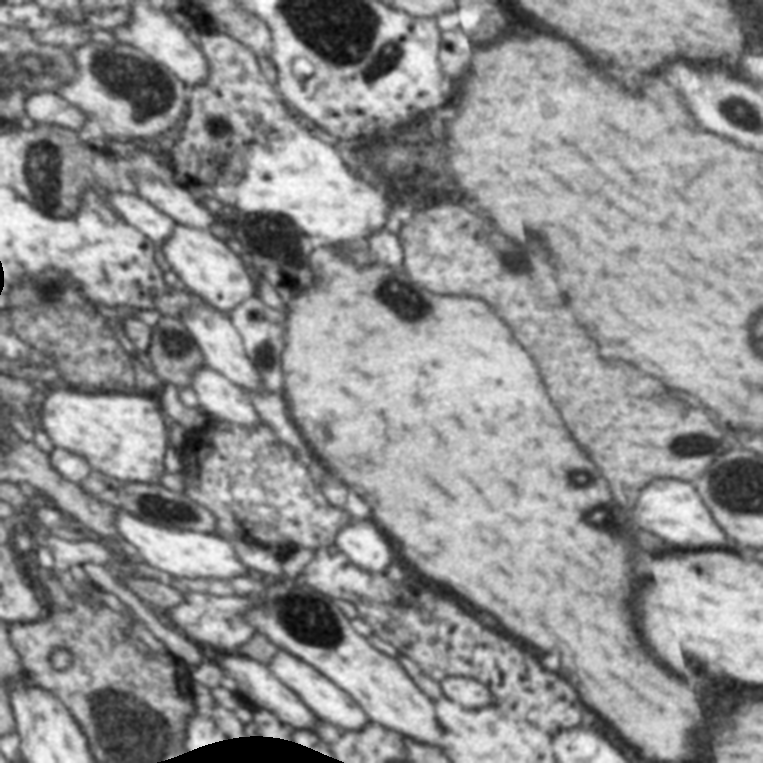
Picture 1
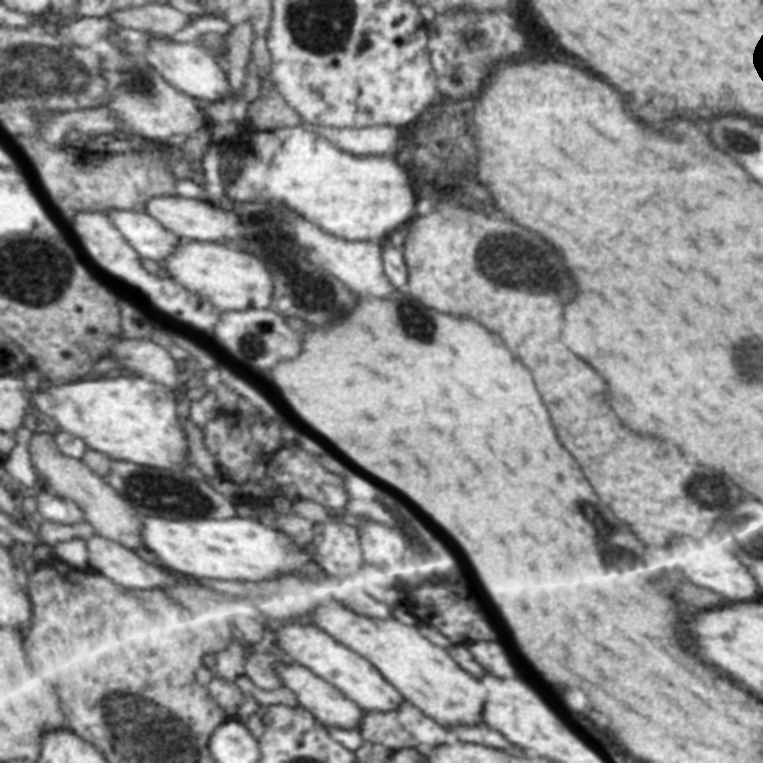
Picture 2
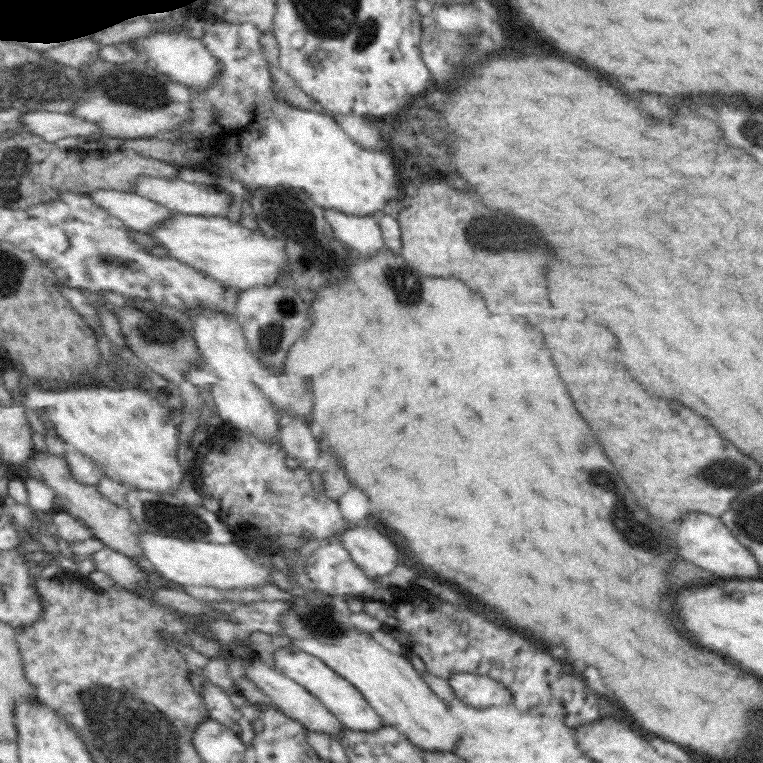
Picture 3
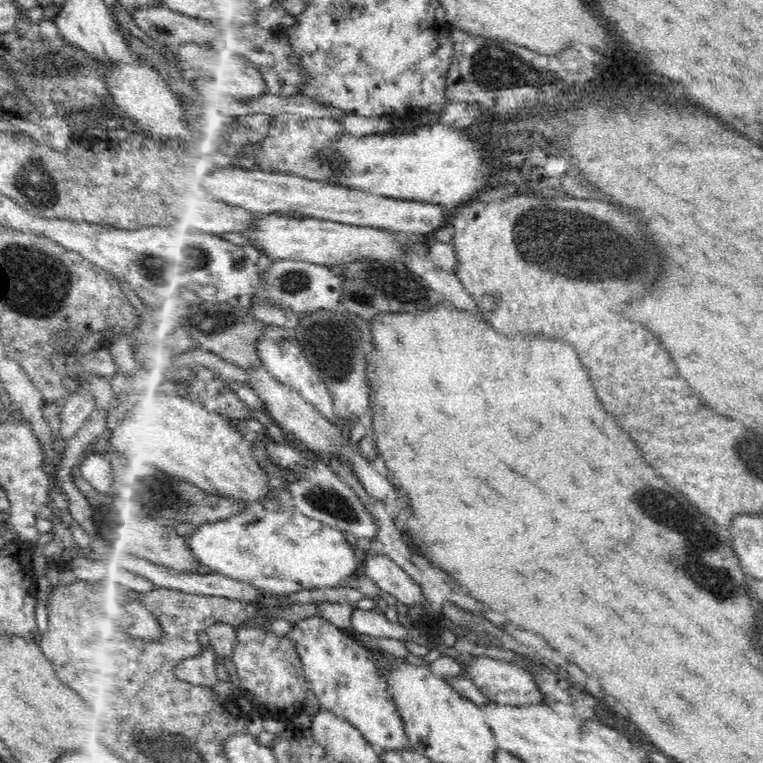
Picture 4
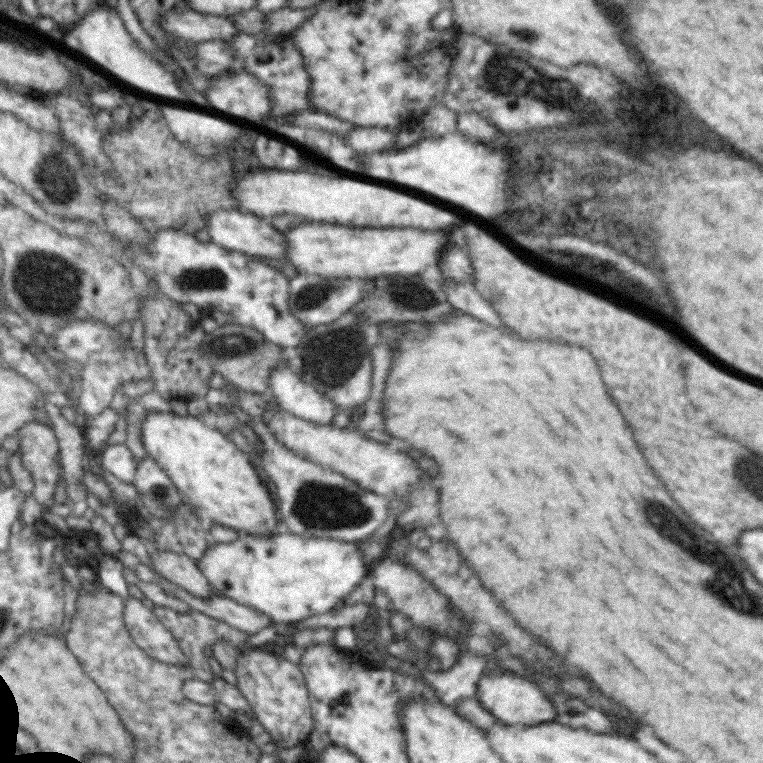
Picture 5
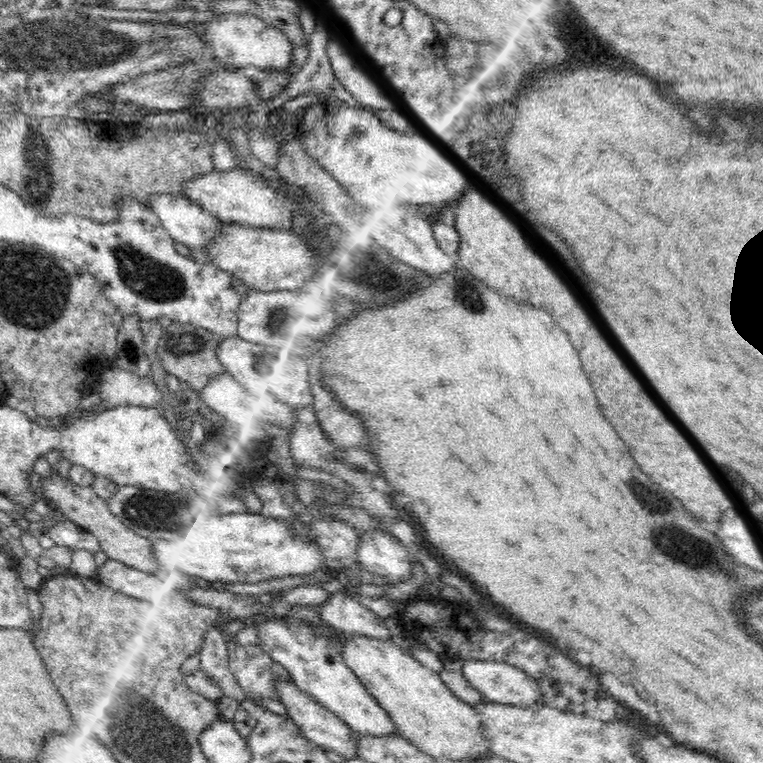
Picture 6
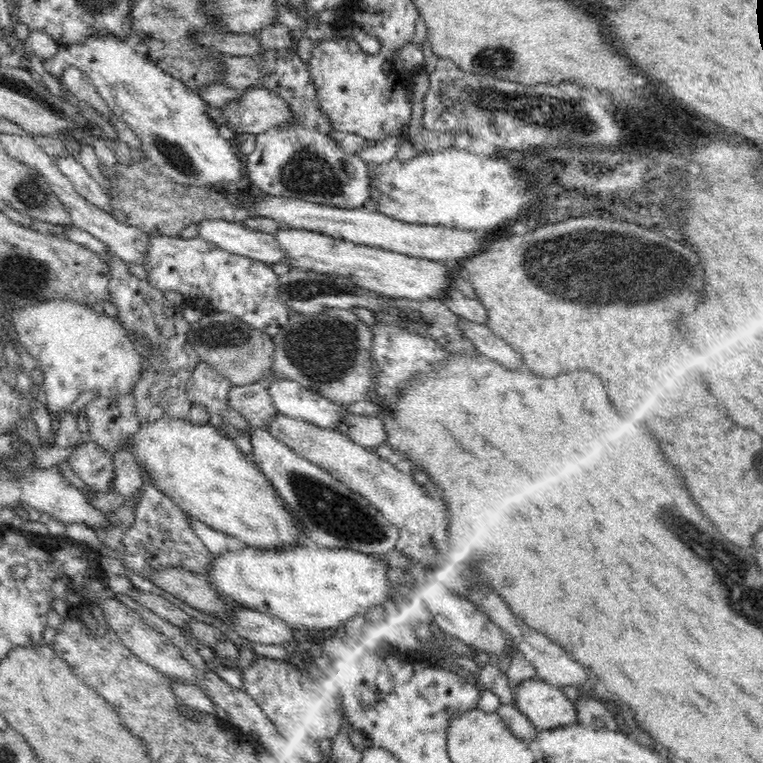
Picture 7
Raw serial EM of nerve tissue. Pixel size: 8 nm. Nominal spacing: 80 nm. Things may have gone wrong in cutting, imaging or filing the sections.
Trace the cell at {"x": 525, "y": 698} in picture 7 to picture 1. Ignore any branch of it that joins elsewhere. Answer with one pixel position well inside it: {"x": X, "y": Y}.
{"x": 468, "y": 693}

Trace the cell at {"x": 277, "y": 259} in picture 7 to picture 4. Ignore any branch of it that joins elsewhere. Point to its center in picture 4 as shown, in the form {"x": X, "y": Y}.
{"x": 208, "y": 215}

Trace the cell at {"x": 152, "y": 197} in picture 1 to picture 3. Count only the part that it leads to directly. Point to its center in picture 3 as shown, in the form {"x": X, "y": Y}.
{"x": 182, "y": 197}

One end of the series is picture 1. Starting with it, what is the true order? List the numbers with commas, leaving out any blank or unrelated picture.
1, 3, 2, 6, 4, 5, 7

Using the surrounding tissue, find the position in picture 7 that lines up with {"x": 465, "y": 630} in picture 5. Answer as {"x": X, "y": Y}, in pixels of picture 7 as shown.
{"x": 488, "y": 634}

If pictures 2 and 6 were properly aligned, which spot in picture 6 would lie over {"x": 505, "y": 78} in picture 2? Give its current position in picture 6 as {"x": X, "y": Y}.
{"x": 527, "y": 76}

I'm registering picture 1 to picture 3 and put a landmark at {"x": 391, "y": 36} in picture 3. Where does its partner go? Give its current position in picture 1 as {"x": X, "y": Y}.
{"x": 410, "y": 63}

